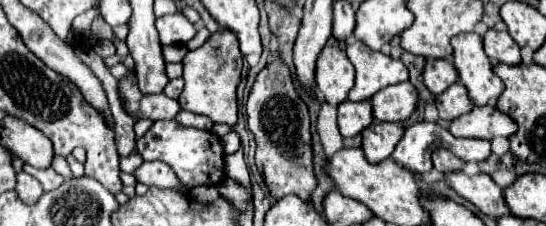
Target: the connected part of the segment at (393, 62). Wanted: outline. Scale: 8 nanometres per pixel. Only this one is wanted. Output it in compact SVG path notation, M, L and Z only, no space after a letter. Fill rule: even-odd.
M361 41L349 43L345 53L357 73L355 85L349 91L351 101L371 99L383 87L409 81L409 71L399 59L383 55L381 51L373 51Z

